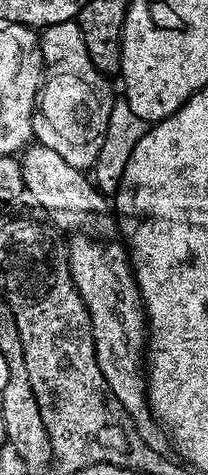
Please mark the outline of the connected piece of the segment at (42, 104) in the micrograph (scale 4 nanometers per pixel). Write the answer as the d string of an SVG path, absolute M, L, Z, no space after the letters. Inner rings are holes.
M75 20L49 24L42 29L39 49L43 55L43 83L35 102L35 115L31 118L31 131L40 144L49 146L69 166L84 170L94 169L101 142L105 142L105 129L117 96L111 93L112 81L103 75L89 59L85 38Z

